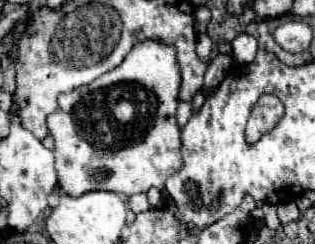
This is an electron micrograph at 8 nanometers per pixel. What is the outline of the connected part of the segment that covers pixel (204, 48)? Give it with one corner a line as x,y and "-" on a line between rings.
199,35
199,41
197,41
197,53
199,57
207,63
209,61
209,53
211,53
211,39
207,35

